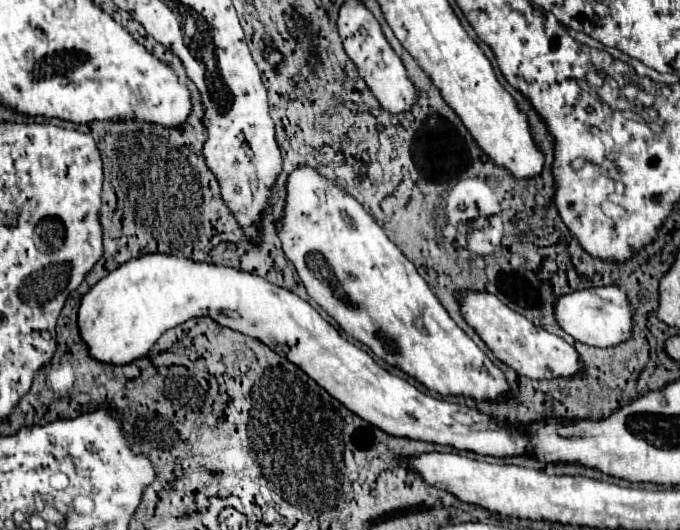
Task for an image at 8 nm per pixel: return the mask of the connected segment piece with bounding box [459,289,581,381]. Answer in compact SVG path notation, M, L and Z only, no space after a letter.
M459 291L459 307L463 319L477 331L483 343L493 351L493 355L515 369L519 375L529 379L555 379L555 377L573 377L579 373L581 363L573 345L565 343L561 337L547 333L543 327L535 327L531 321L511 311L497 295L489 291Z

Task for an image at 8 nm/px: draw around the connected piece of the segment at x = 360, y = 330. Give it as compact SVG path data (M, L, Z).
M309 165L295 167L285 183L283 211L285 213L275 227L287 259L295 265L309 297L315 299L347 335L367 345L385 363L399 367L427 389L441 395L463 395L495 401L501 397L501 393L509 391L503 371L497 369L489 357L455 325L425 279L417 273L415 265L399 251L395 243L389 241L371 213L335 179L325 177Z

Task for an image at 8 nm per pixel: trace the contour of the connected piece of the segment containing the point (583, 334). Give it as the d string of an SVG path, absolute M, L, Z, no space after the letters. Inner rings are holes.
M591 287L583 291L573 291L569 295L561 295L555 305L555 319L565 333L569 333L575 341L595 345L595 347L613 347L629 337L631 331L631 311L627 305L627 295L623 289L609 287Z

